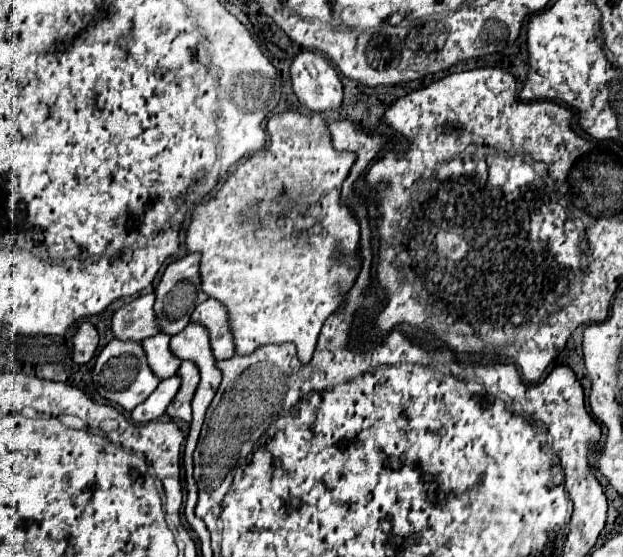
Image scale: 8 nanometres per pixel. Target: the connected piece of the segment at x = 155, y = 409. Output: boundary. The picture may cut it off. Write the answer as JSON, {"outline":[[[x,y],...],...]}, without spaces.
{"outline":[[[169,377],[167,381],[161,381],[157,389],[131,411],[131,419],[135,423],[149,423],[159,419],[165,413],[167,405],[173,401],[177,391],[179,391],[179,377]]]}

